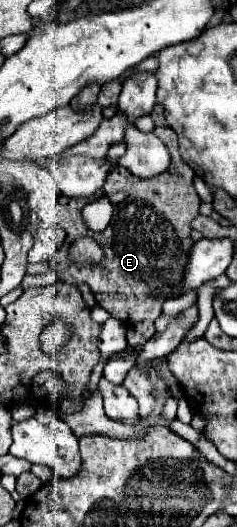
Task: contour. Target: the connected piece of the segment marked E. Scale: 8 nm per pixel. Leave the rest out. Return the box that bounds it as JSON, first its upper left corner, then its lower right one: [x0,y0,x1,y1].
[51,126,201,324]

